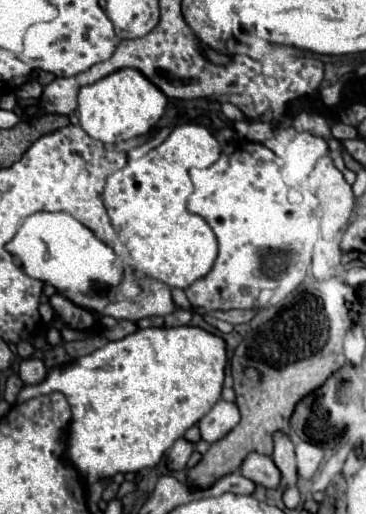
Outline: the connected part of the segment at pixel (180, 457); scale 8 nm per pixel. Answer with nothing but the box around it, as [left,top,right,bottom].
[167,437,193,471]

